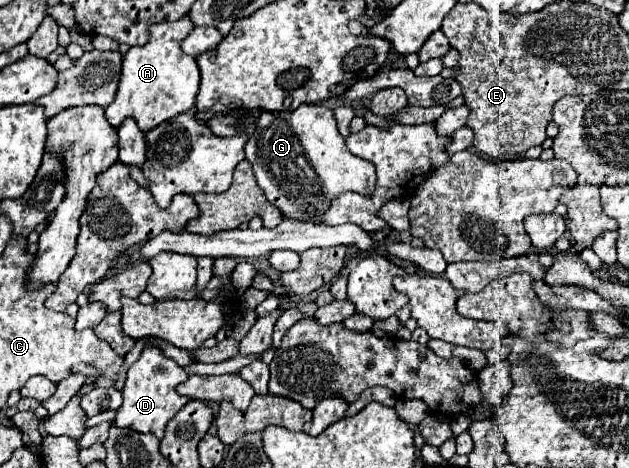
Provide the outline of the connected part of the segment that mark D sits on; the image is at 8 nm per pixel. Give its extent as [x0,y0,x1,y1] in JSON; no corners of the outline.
[116,346,188,438]

